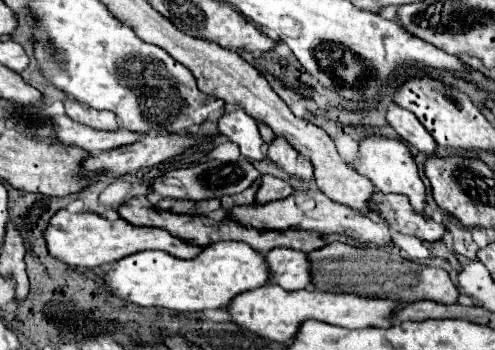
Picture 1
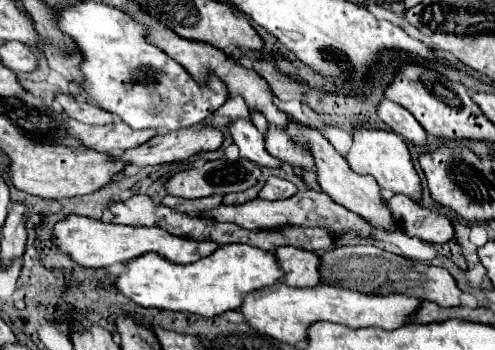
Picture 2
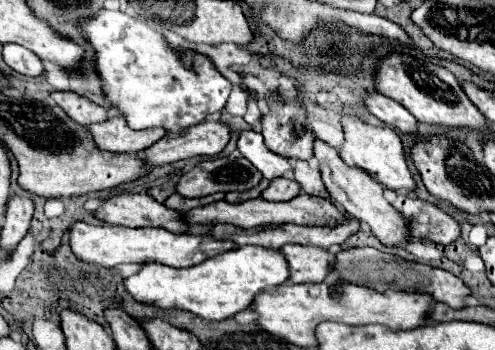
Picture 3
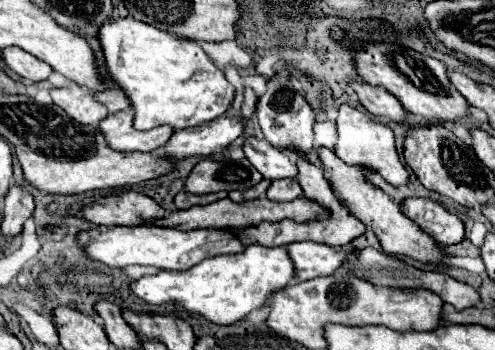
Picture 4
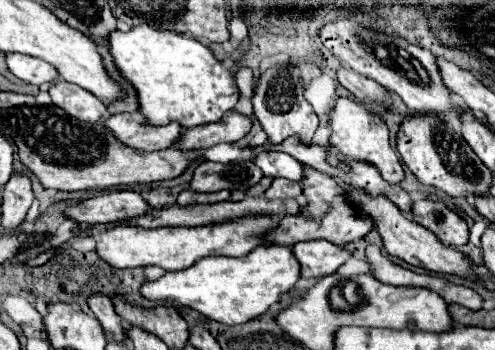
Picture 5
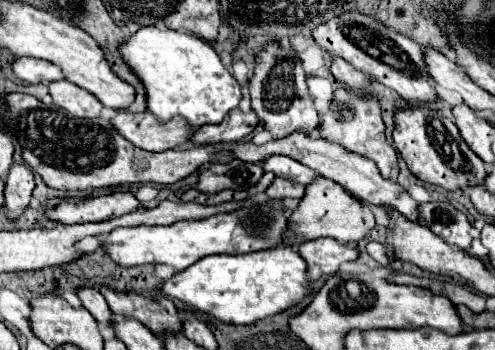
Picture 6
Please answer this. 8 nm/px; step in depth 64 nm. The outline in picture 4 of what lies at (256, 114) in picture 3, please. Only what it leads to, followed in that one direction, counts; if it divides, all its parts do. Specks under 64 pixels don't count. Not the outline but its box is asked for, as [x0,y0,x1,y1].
[242,88,258,120]

